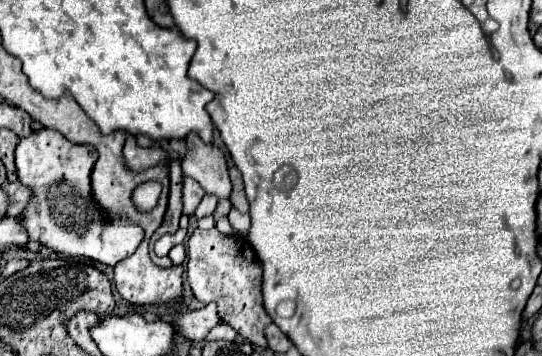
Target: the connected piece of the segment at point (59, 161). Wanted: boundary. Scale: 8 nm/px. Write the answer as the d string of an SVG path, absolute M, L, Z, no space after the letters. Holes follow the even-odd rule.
M40 128L28 138L22 138L16 146L18 178L34 192L34 200L30 200L22 218L30 240L42 240L44 246L68 256L84 256L114 266L138 248L144 231L138 224L130 224L130 220L114 220L114 224L104 226L98 220L98 208L90 204L90 172L96 158L98 152L92 146L74 144L58 130ZM62 194L66 196L66 206L54 204L54 198Z

